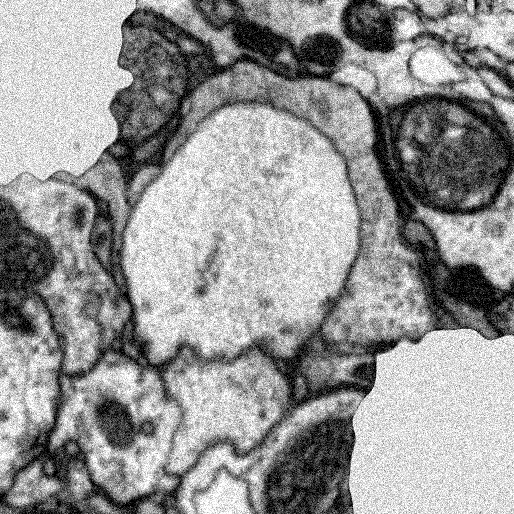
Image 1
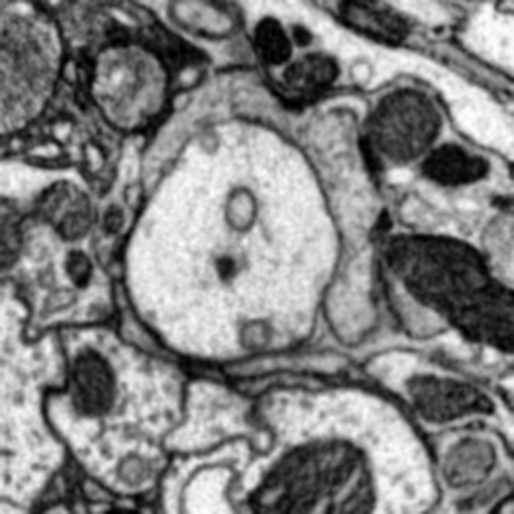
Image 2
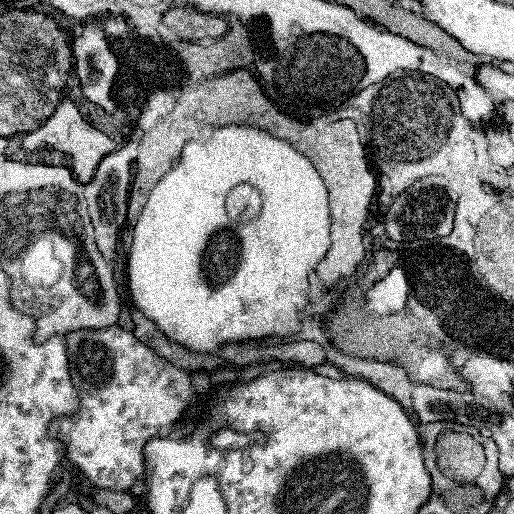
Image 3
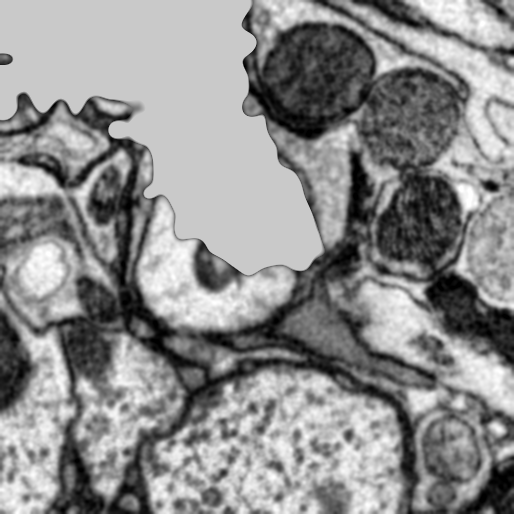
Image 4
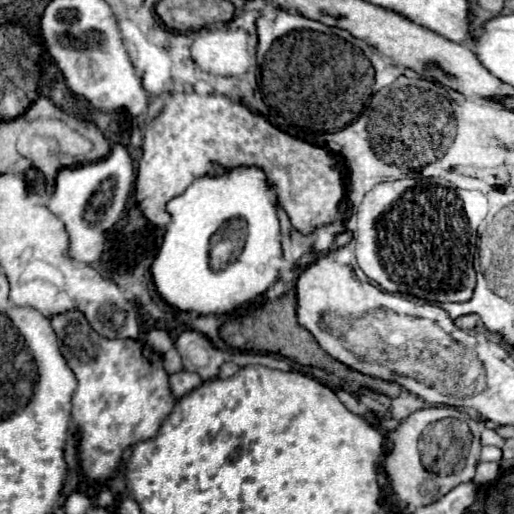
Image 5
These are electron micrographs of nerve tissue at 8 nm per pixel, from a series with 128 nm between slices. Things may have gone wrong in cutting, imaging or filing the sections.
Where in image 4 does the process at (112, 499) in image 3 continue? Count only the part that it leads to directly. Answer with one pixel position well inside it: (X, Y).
(131, 503)

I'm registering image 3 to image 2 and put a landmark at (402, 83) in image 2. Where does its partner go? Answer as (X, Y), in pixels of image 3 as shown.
(407, 77)

